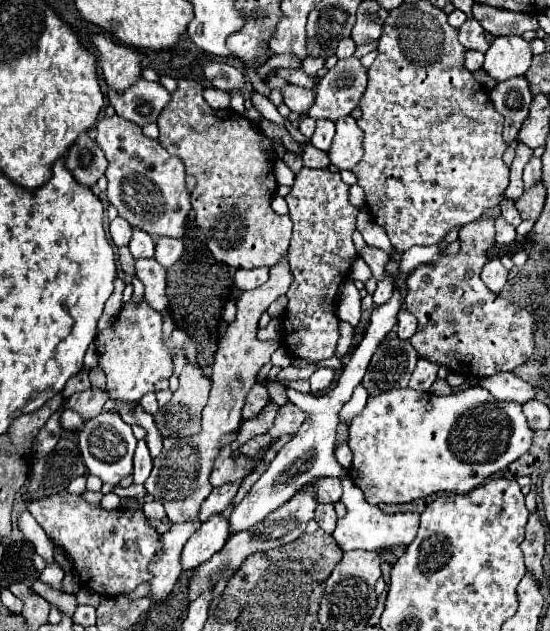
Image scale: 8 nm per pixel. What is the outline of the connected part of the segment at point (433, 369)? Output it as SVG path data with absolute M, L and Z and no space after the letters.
M420 357L416 369L414 369L412 377L410 377L410 387L418 389L418 391L428 391L430 385L434 383L434 379L436 379L438 369L440 369L440 365L436 365L436 363Z

